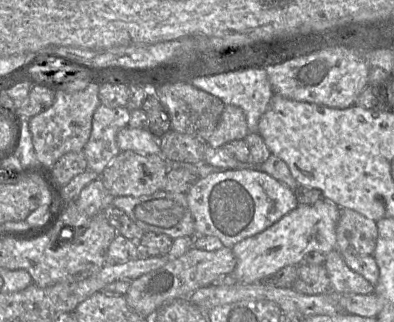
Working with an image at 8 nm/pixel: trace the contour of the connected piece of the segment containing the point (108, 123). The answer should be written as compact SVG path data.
M100 104L95 110L91 134L83 151L87 161L87 169L95 172L99 178L107 165L121 152L116 142L116 135L120 129L127 127L129 120L130 110L126 107L109 108Z

